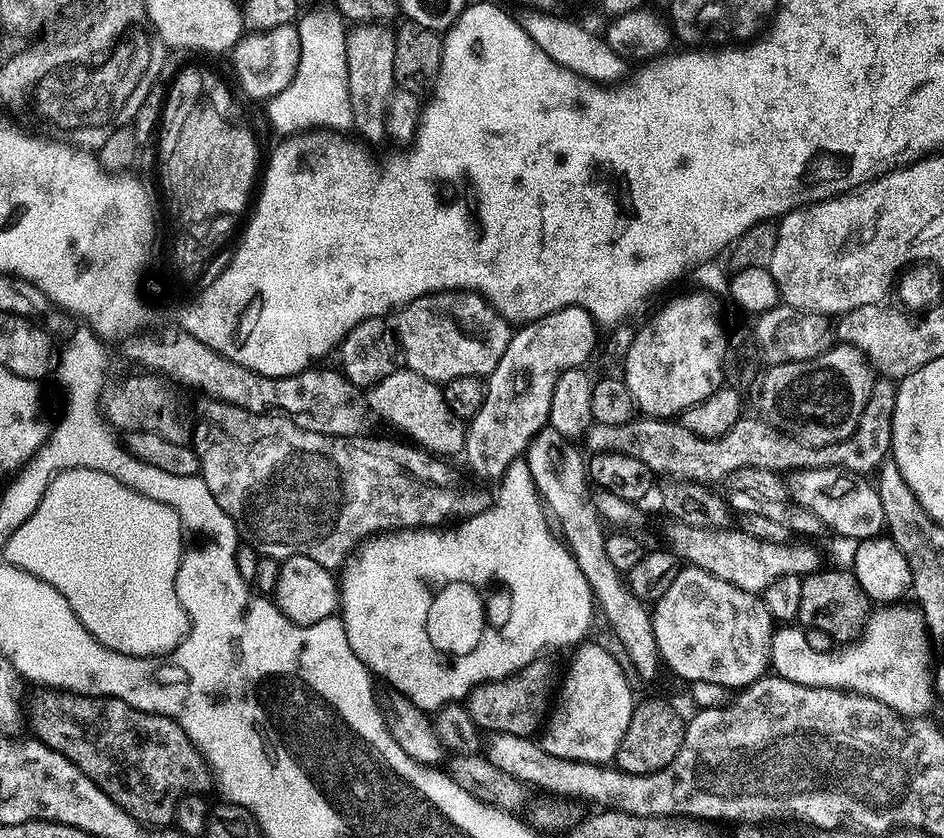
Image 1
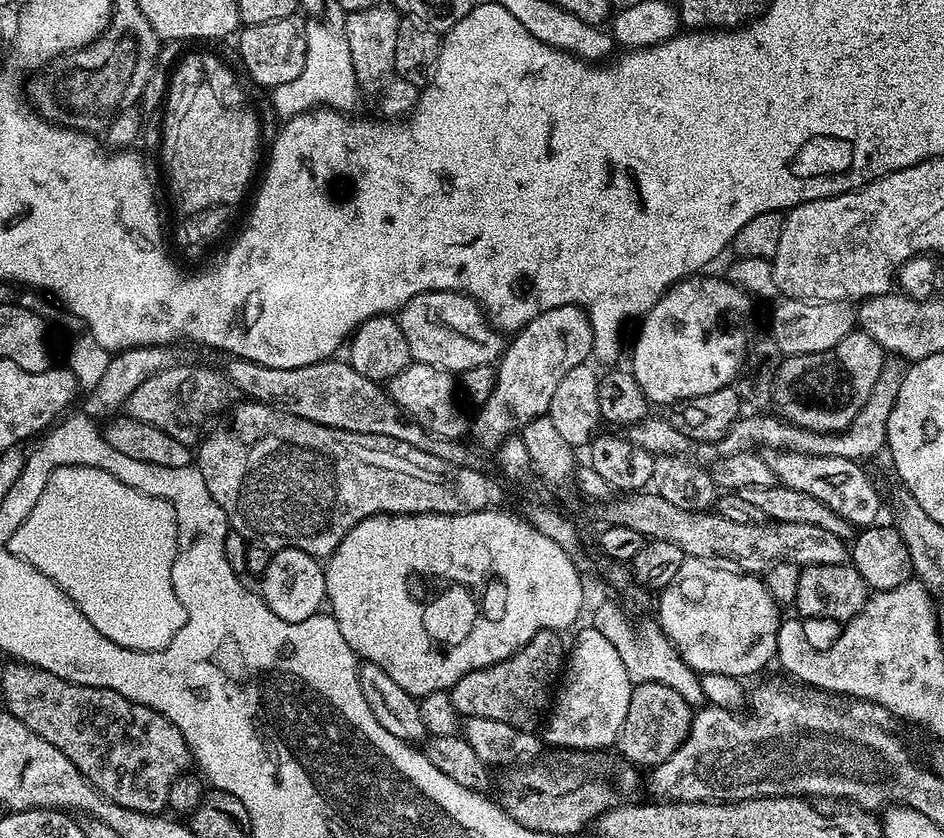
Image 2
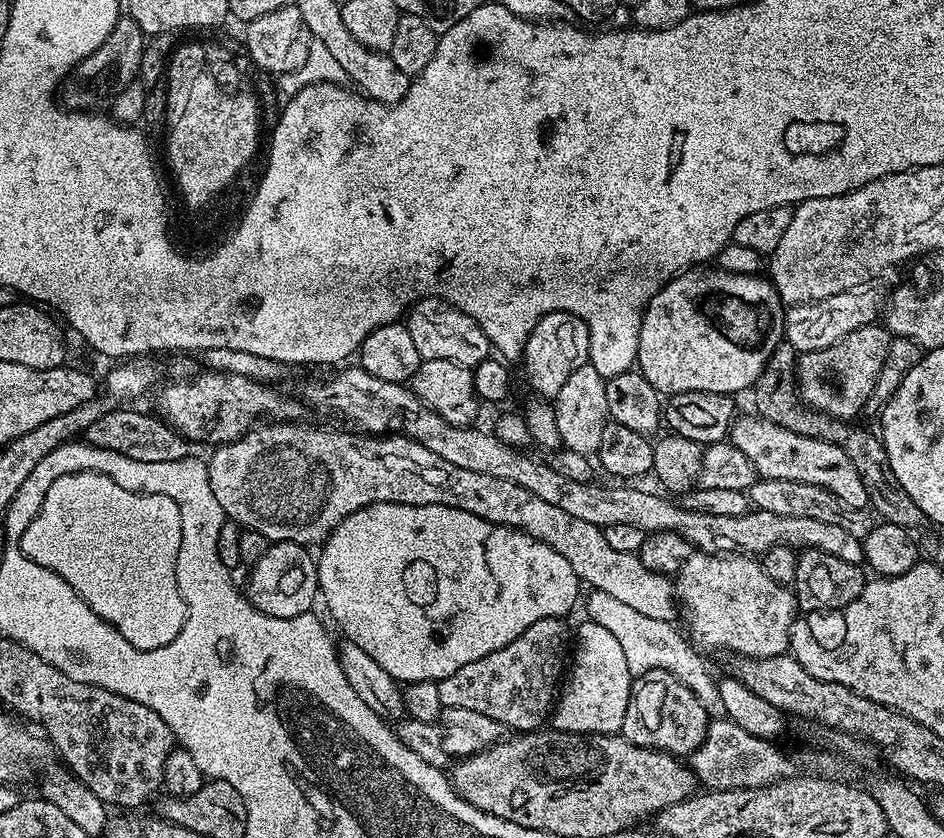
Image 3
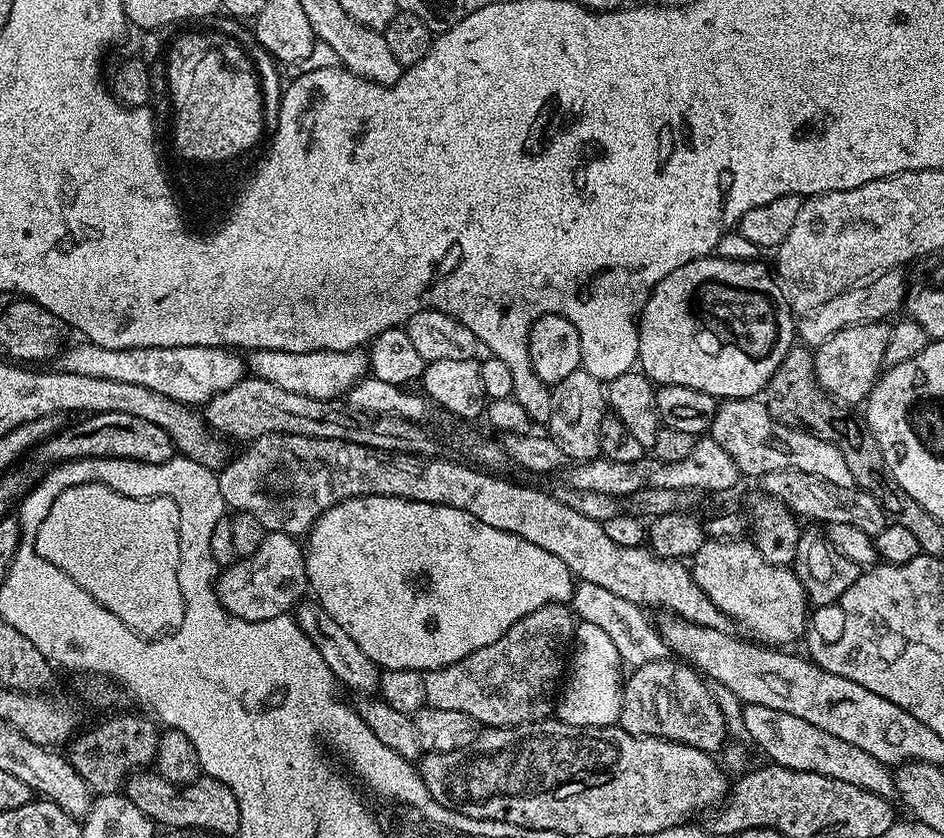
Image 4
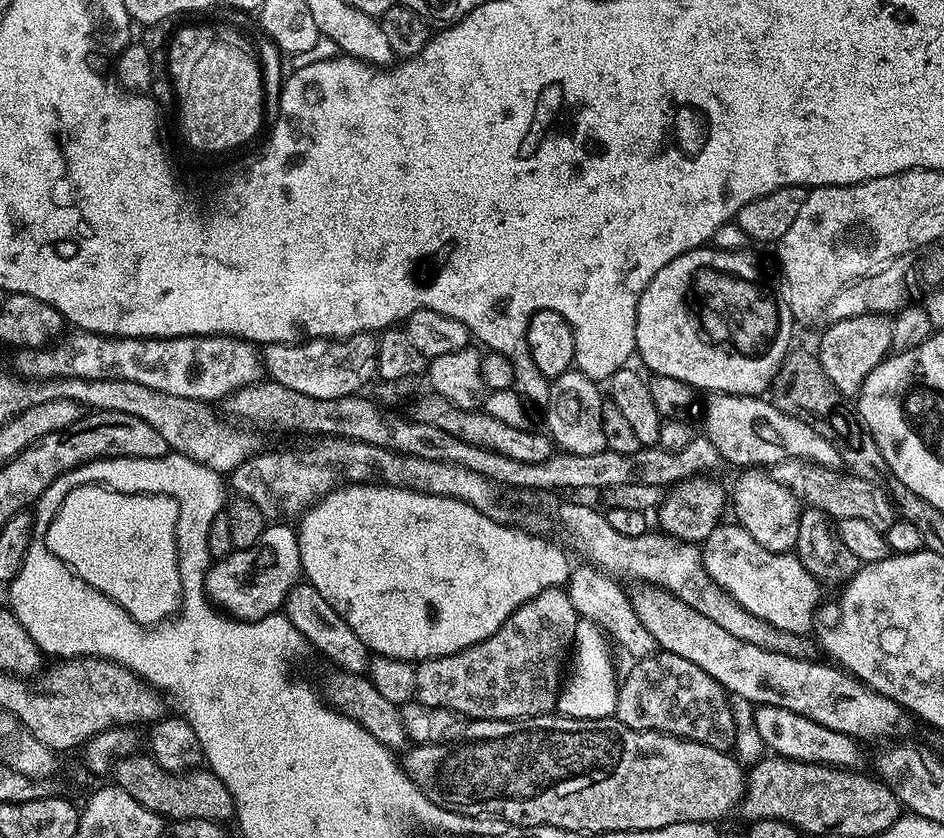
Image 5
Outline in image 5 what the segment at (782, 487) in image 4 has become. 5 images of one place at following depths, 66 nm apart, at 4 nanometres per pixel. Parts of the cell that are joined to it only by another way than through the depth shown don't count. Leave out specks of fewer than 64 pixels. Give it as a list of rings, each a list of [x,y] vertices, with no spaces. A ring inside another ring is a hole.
[[[790,458],[771,465],[770,471],[774,482],[782,482],[796,495],[796,499],[807,507],[817,508],[835,518],[837,521],[846,518],[866,518],[878,529],[885,529],[898,519],[898,513],[879,483],[871,480],[863,480],[853,476],[844,470],[827,468],[822,464],[816,464],[812,460],[799,460]]]

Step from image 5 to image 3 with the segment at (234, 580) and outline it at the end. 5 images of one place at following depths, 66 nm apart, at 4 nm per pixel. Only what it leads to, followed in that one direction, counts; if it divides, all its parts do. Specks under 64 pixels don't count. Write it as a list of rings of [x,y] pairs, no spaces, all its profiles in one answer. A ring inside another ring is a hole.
[[[277,540],[275,542],[269,543],[268,549],[266,550],[266,554],[262,554],[262,558],[258,558],[258,562],[256,564],[251,565],[250,571],[252,572],[248,576],[248,588],[246,587],[246,595],[248,600],[256,607],[258,610],[262,610],[262,614],[270,614],[274,618],[294,618],[295,616],[300,616],[303,612],[312,612],[314,606],[312,603],[317,603],[318,600],[318,585],[316,582],[316,560],[314,559],[313,553],[312,556],[307,547],[303,544],[295,544],[294,542],[282,542],[281,540]]]

